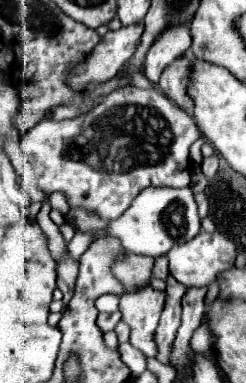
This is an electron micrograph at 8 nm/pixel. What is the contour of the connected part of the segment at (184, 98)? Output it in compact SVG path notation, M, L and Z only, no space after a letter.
M184 56L184 60L176 60L176 64L170 64L160 76L162 92L184 110L194 106L192 98L188 96L188 72L190 70L192 70L192 60Z

